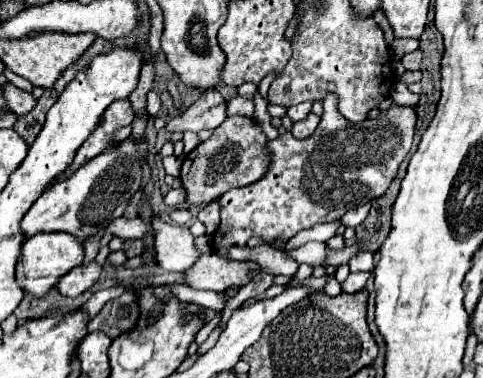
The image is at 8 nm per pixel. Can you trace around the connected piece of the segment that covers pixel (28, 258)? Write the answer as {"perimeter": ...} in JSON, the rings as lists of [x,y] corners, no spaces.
{"perimeter":[[[38,232],[24,242],[22,256],[16,266],[16,280],[24,292],[34,296],[44,296],[54,284],[72,268],[80,266],[84,260],[84,248],[72,234],[66,232]]]}

